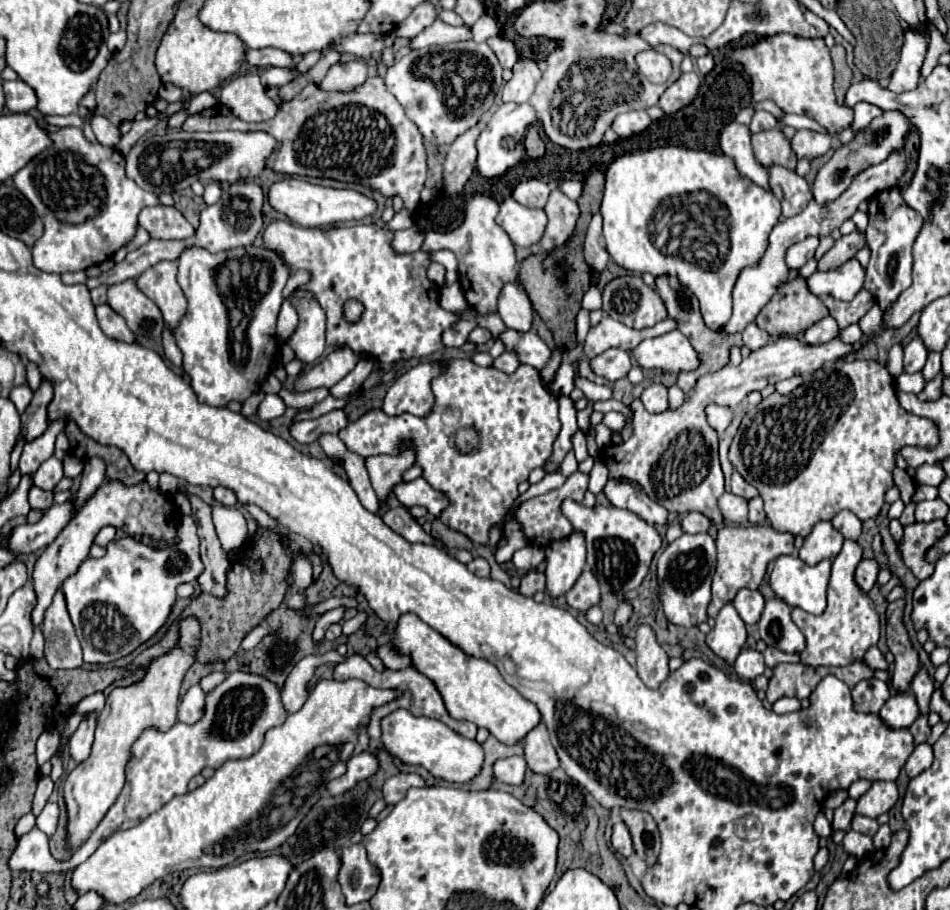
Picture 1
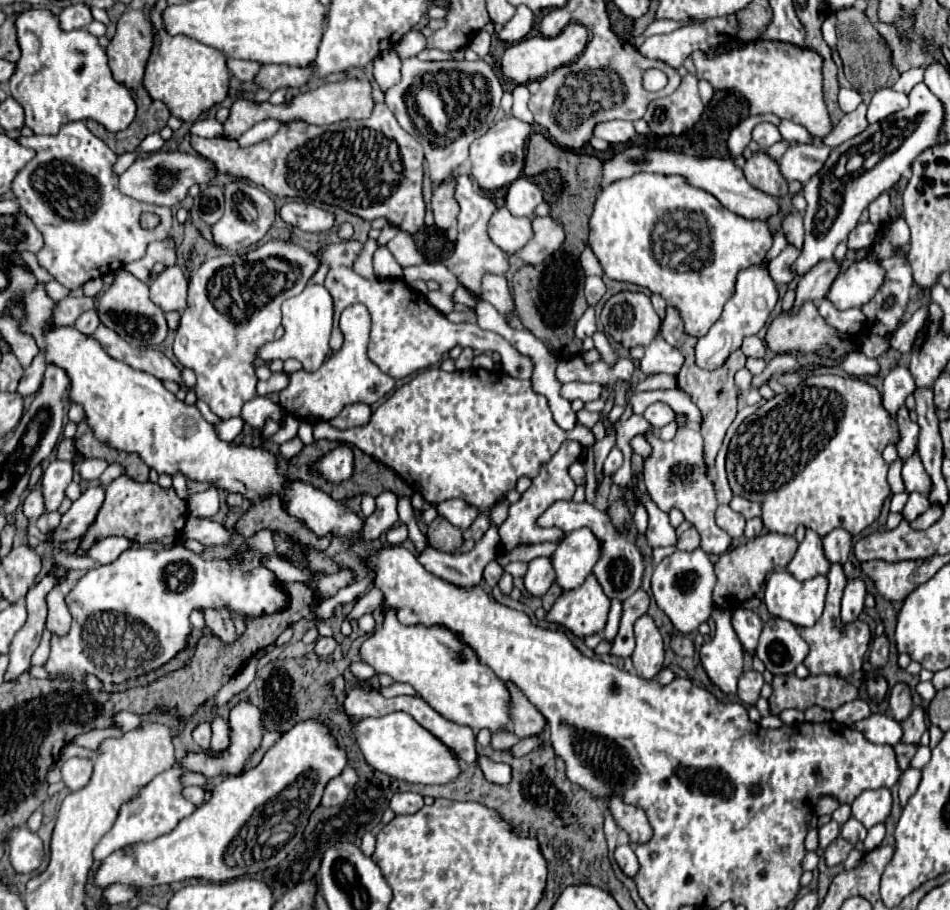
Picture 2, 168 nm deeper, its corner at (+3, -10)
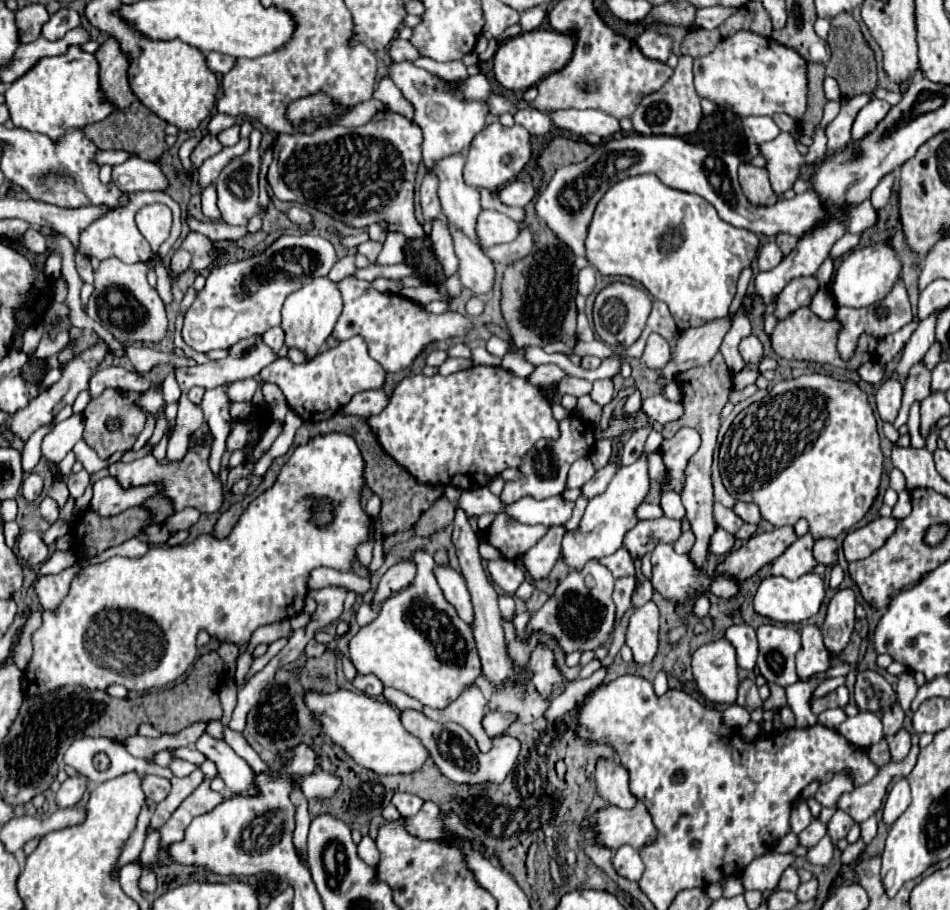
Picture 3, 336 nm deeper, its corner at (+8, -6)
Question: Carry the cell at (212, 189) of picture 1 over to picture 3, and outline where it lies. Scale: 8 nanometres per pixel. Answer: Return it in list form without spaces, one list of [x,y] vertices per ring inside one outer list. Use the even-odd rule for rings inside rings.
[[[208,186],[202,190],[202,212],[210,220],[220,220],[220,210],[216,206],[216,186]]]

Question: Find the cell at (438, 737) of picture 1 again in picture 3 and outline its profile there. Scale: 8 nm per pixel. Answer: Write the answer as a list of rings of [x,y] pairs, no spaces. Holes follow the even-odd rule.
[[[340,688],[332,694],[306,690],[304,704],[312,710],[312,716],[336,746],[340,746],[356,764],[376,774],[410,774],[420,770],[428,758],[422,742],[404,730],[400,712],[388,702],[378,702],[366,694]]]

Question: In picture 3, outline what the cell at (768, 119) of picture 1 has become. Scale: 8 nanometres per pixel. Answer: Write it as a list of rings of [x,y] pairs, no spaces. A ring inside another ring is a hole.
[[[748,116],[742,120],[742,130],[746,140],[754,144],[774,140],[780,134],[780,128],[774,124],[770,116]]]

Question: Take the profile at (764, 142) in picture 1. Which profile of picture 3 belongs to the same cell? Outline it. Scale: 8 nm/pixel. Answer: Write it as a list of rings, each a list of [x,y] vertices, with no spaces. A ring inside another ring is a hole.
[[[742,164],[738,174],[740,174],[740,188],[752,206],[776,204],[778,196],[774,194],[770,180],[768,180],[768,172],[764,168]]]

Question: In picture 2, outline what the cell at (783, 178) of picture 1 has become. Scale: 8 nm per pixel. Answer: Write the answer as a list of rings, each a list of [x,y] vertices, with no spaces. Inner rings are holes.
[[[799,212],[785,214],[783,222],[781,222],[781,228],[783,228],[789,244],[801,248],[801,242],[803,242],[803,216]]]

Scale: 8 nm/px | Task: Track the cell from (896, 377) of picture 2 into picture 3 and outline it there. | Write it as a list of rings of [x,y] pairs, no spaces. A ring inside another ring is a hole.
[[[886,378],[876,394],[876,410],[884,422],[894,422],[900,410],[902,400],[902,384],[894,378]]]

